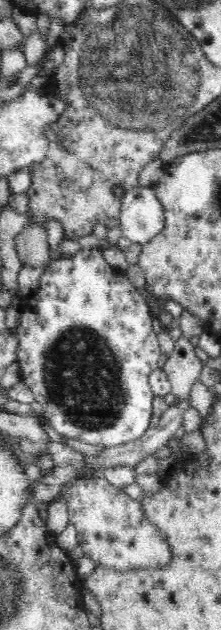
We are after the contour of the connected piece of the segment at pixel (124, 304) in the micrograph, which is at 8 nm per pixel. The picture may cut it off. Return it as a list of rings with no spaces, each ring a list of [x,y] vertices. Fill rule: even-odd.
[[[87,248],[79,250],[69,257],[54,260],[49,267],[49,271],[41,277],[37,285],[37,291],[32,296],[27,296],[21,304],[21,315],[19,315],[17,327],[17,337],[19,338],[19,351],[17,351],[19,370],[22,380],[32,390],[35,400],[43,407],[43,415],[50,421],[50,425],[55,432],[61,436],[80,438],[94,447],[106,447],[113,445],[124,445],[139,440],[149,428],[149,418],[152,414],[151,403],[154,392],[148,383],[149,373],[153,367],[157,367],[159,356],[162,354],[157,331],[153,325],[154,316],[151,313],[145,297],[137,291],[137,287],[127,278],[127,274],[122,269],[111,267],[102,256],[100,249]],[[30,298],[37,299],[37,303],[29,304]]]

